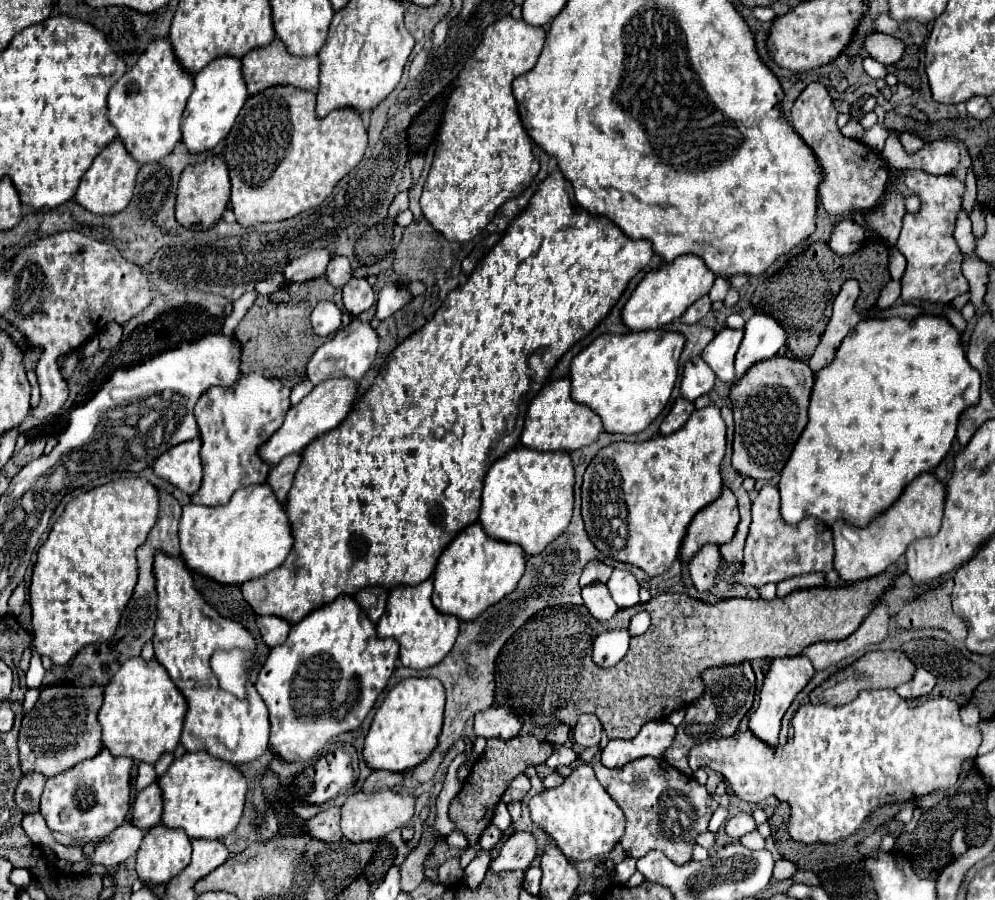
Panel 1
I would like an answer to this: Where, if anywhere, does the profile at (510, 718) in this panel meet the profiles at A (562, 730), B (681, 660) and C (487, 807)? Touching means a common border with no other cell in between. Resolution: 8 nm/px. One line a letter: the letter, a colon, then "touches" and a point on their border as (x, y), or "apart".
A: apart
B: touches (512, 710)
C: touches (503, 739)

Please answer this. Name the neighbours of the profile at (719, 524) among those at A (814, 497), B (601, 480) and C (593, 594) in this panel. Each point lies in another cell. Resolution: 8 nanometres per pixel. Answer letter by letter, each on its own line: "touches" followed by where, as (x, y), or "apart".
A: apart
B: touches (693, 518)
C: apart

